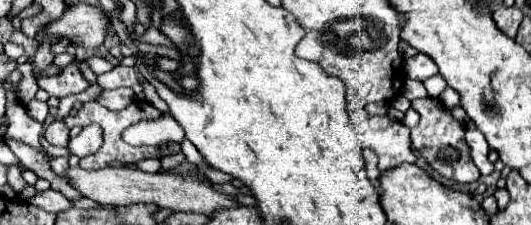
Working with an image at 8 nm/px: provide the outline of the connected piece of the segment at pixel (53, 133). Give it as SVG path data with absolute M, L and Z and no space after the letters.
M50 107L50 116L54 116L54 120L48 124L46 128L46 140L54 146L68 146L68 140L70 140L70 128L64 124L62 118L58 118L56 114L58 110L54 107Z

